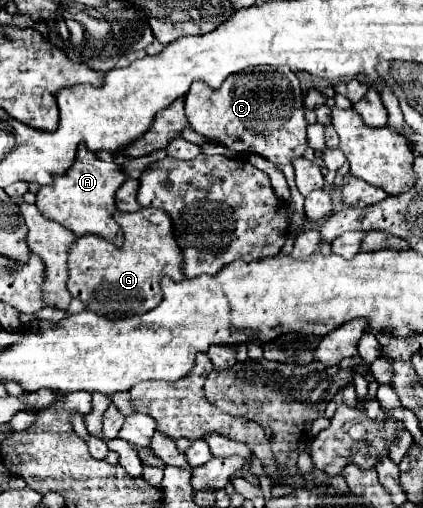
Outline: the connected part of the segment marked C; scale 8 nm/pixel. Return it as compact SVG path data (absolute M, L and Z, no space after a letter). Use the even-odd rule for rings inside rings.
M247 69L243 73L235 73L223 81L219 89L211 89L203 85L203 81L195 81L189 93L185 95L185 113L191 121L193 131L223 143L225 147L241 153L257 153L273 163L287 165L293 159L305 153L307 145L307 121L303 117L303 99L299 91L299 79L291 69Z

